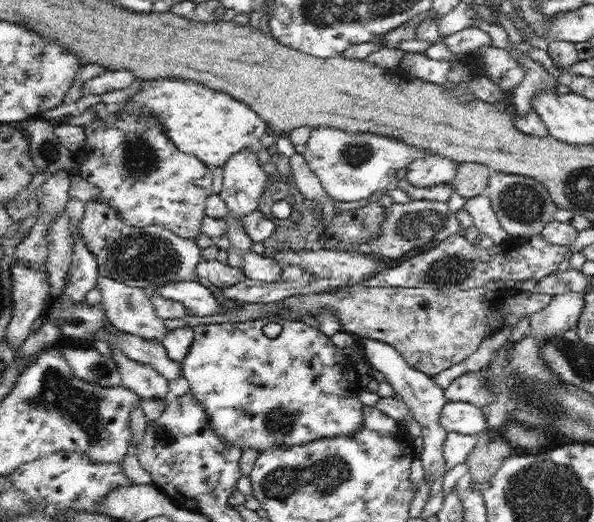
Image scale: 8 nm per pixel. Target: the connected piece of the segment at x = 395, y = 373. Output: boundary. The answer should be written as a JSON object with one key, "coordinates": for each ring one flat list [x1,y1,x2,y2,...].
{"coordinates":[[359,338,358,340,366,355,367,363,373,370,385,374,387,382,393,386,396,396,401,398,406,408,408,408,410,422,415,421,421,428,421,437,424,438,424,450,421,453,420,460,423,463,426,479,428,474,435,471,445,473,442,445,449,432,442,426,442,420,440,420,441,414,447,405,445,390,430,375,413,369,396,351,396,348,389,343,368,338]]}

